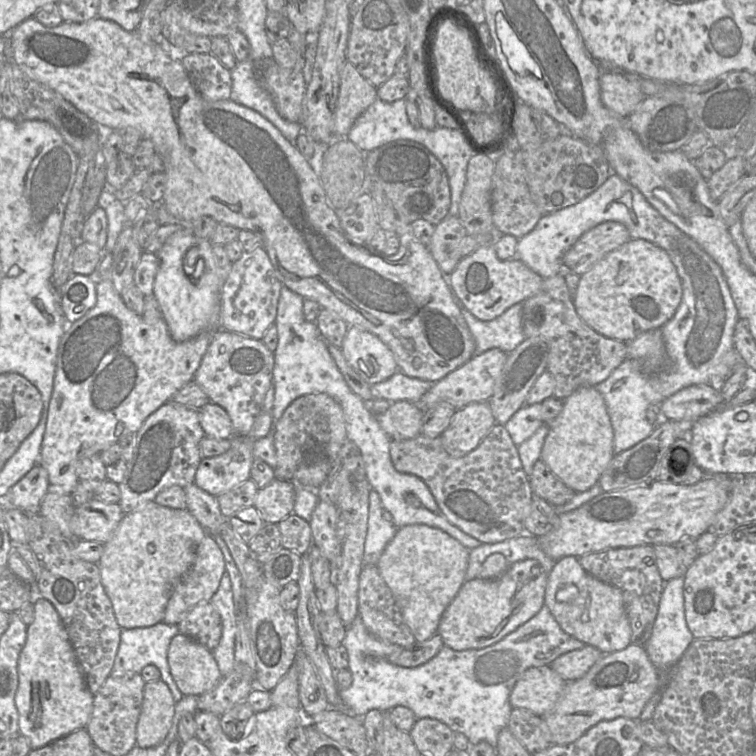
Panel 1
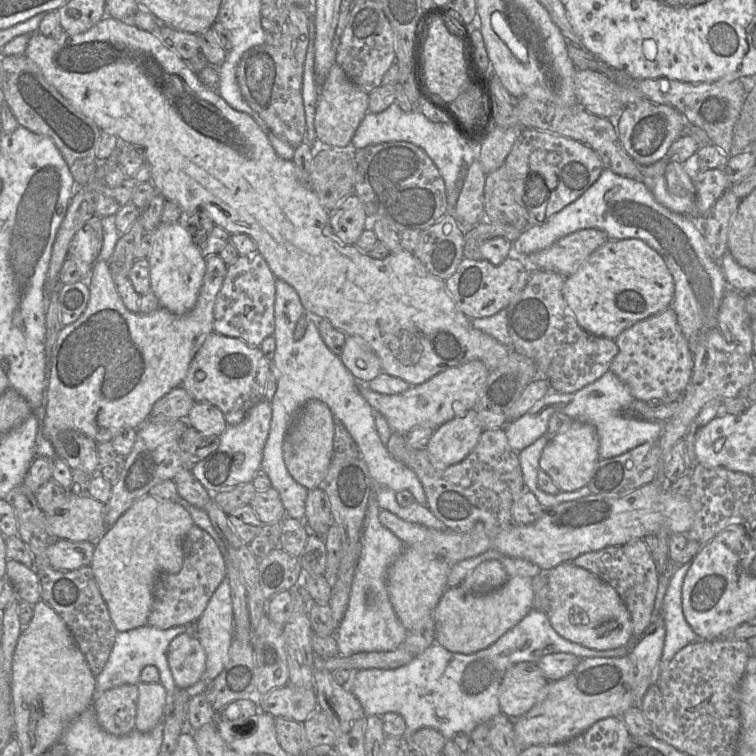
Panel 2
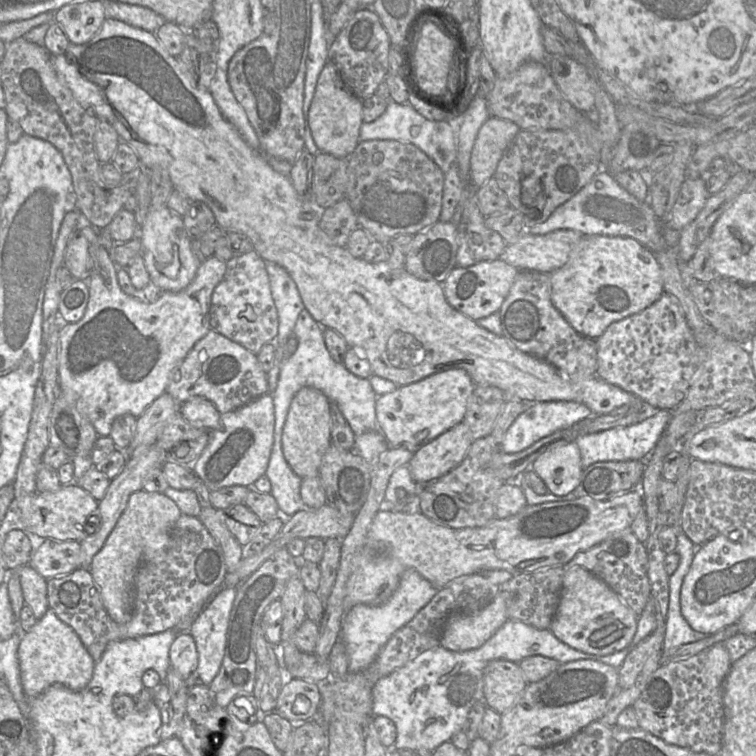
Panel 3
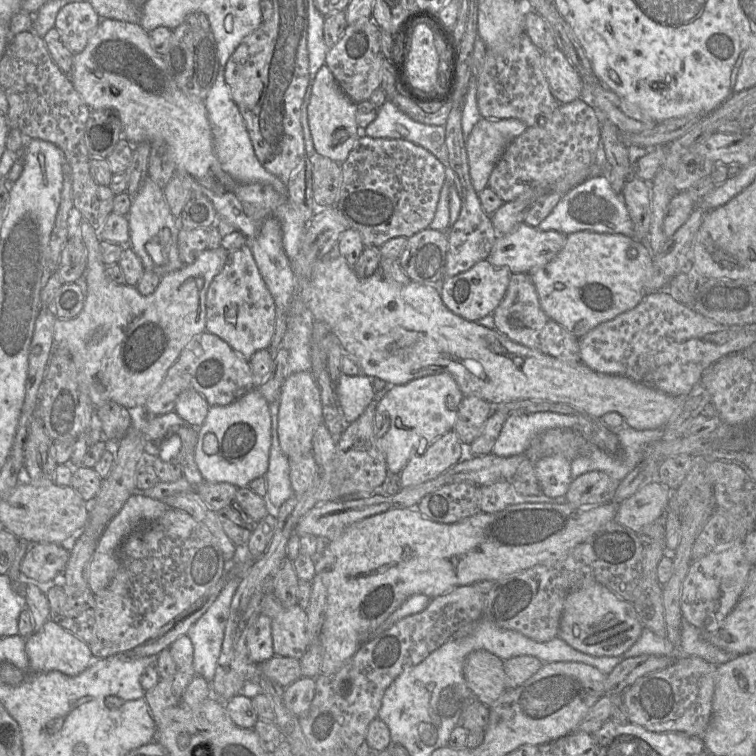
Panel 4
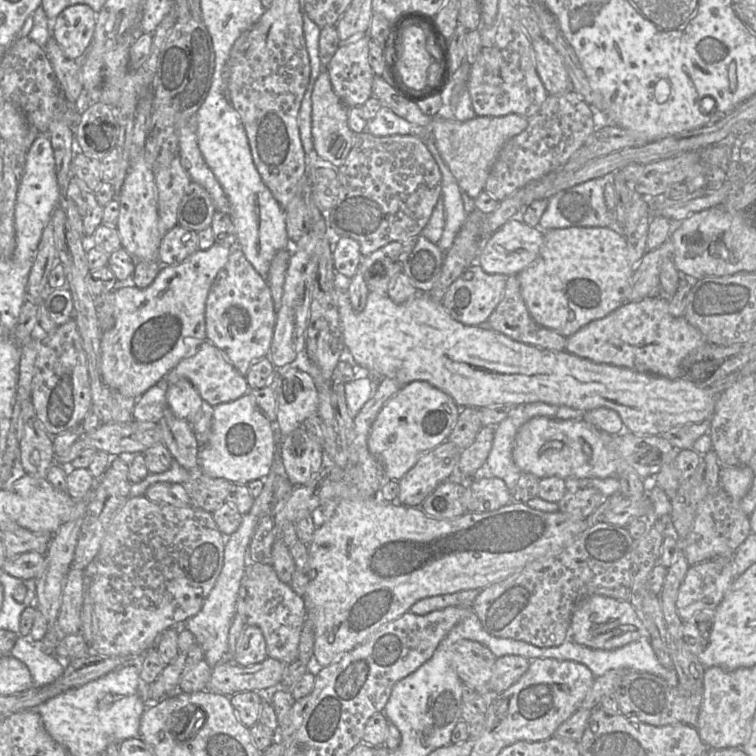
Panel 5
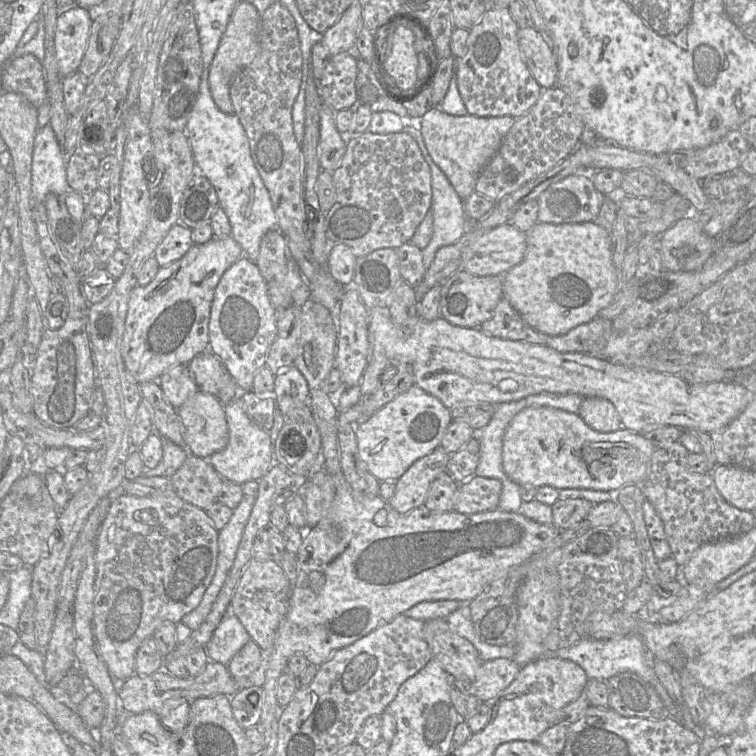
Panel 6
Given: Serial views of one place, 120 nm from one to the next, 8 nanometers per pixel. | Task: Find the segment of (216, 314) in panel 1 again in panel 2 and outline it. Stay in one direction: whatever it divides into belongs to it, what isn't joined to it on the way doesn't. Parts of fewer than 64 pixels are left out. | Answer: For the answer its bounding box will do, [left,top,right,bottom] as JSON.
[148,222,206,315]

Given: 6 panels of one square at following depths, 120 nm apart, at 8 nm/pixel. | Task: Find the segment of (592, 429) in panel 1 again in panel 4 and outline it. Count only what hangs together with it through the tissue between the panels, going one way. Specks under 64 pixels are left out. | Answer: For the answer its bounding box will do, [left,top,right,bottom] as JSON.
[534,455,572,498]

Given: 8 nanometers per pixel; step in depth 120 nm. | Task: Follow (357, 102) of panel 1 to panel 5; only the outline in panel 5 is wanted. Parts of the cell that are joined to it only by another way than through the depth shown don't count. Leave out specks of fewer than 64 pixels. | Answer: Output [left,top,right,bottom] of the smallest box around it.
[311,68,355,167]

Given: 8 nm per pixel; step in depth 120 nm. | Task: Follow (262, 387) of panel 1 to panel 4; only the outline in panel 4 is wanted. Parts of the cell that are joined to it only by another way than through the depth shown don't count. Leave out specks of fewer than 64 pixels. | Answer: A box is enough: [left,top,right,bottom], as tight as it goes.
[144,331,254,417]

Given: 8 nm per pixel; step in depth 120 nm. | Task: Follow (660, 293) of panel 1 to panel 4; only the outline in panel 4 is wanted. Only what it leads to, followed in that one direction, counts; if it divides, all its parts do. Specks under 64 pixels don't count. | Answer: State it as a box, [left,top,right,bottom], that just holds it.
[528,230,652,338]

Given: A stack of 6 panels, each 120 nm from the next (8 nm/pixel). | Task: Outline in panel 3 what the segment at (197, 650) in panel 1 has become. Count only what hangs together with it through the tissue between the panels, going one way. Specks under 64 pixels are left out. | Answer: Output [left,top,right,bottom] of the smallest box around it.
[169,632,198,680]

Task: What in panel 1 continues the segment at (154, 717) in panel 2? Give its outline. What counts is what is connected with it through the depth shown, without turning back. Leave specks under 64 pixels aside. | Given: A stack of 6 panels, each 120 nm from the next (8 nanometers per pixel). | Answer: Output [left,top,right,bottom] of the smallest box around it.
[136,679,175,748]

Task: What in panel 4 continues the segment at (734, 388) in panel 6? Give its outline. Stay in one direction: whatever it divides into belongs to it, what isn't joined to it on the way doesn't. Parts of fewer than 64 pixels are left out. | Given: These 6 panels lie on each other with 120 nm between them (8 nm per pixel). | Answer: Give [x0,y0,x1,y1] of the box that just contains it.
[299,256,684,430]

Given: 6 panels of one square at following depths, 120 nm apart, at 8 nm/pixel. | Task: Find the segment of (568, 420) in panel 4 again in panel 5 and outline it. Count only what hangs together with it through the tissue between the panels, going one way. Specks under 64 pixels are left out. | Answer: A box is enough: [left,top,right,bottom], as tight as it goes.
[479,402,581,493]

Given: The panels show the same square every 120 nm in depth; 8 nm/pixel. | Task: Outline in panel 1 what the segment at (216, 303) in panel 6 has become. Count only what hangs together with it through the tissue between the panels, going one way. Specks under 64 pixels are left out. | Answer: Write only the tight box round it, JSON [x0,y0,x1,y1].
[220,247,283,340]

